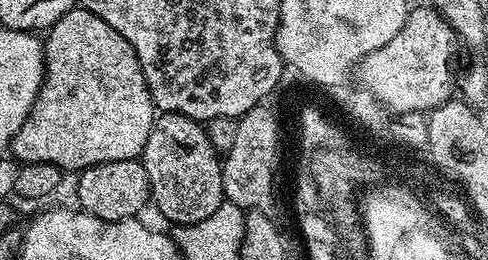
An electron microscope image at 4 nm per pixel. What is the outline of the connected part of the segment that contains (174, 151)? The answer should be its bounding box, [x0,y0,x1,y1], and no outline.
[140,111,224,227]

